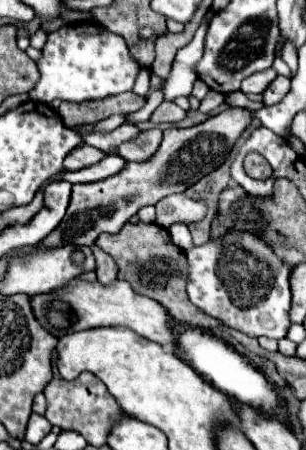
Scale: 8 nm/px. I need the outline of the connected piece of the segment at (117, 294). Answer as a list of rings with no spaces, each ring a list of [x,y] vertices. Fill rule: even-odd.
[[[72,279],[66,287],[58,289],[58,291],[34,295],[32,297],[34,315],[50,333],[54,333],[54,327],[48,321],[48,311],[52,311],[54,305],[66,309],[66,315],[70,319],[68,331],[84,331],[84,329],[94,329],[94,327],[128,327],[134,333],[138,333],[150,341],[156,341],[162,347],[176,347],[178,321],[174,321],[174,317],[170,317],[168,309],[158,305],[158,301],[136,295],[126,281],[116,281],[114,285],[104,287],[98,283]]]

